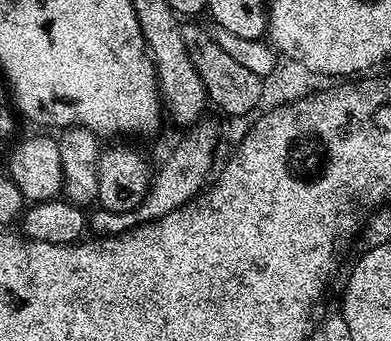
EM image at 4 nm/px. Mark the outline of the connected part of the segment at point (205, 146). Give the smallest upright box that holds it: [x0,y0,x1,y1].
[86,121,216,236]

